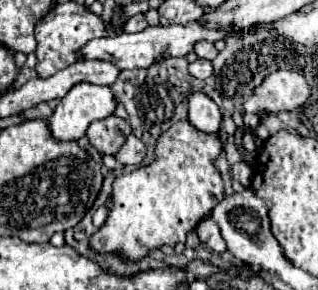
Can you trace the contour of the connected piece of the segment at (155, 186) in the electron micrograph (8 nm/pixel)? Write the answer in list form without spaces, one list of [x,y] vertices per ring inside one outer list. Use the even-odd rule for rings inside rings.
[[[181,120],[173,124],[161,138],[157,140],[155,148],[155,162],[145,168],[137,168],[131,174],[123,174],[113,182],[113,206],[111,212],[105,220],[105,224],[89,238],[89,248],[95,254],[103,252],[113,252],[119,254],[123,262],[129,260],[143,260],[149,256],[151,250],[157,250],[161,246],[175,246],[179,242],[185,242],[187,234],[195,230],[195,226],[211,216],[211,210],[225,198],[225,188],[223,188],[223,178],[219,170],[213,166],[213,160],[217,158],[221,150],[221,142],[217,134],[203,134],[195,130],[187,120]]]

